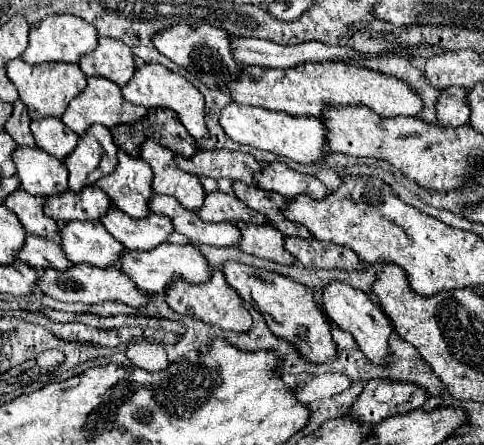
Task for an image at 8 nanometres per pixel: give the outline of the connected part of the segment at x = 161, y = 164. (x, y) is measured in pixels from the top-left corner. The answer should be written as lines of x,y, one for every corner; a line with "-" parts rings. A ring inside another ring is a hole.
145,139
141,145
141,159
151,165
153,193
171,195
185,209
191,209
191,211
195,211
195,209
199,209
199,205
203,205
205,191
199,183
197,175
177,169
177,165
173,161
173,153
167,151
163,145
159,145
153,139

